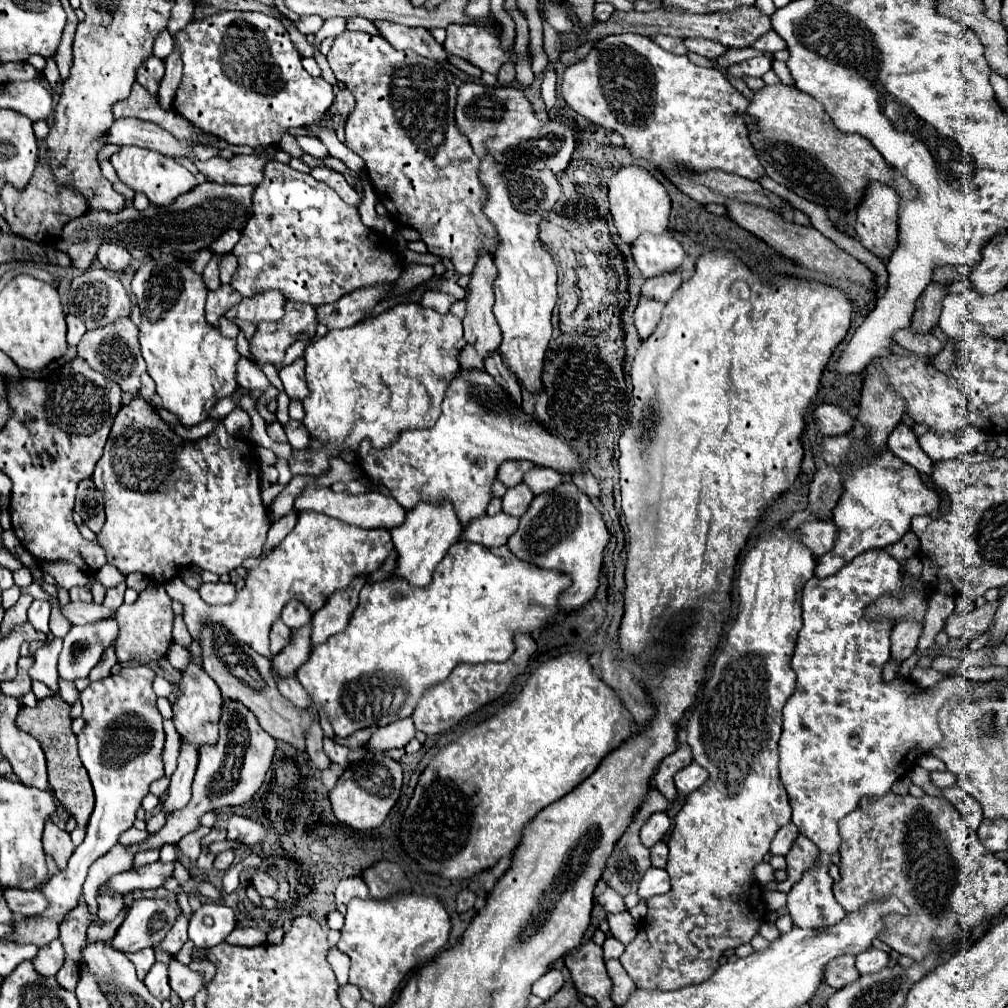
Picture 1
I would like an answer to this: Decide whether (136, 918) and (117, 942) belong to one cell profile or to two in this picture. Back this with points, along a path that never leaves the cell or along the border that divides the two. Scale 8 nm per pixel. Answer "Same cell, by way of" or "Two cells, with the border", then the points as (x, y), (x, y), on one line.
Same cell, by way of (118, 942)

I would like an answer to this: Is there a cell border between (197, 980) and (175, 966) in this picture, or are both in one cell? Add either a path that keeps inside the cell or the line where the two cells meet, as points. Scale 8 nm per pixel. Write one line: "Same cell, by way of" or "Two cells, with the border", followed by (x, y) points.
Same cell, by way of (186, 974)

